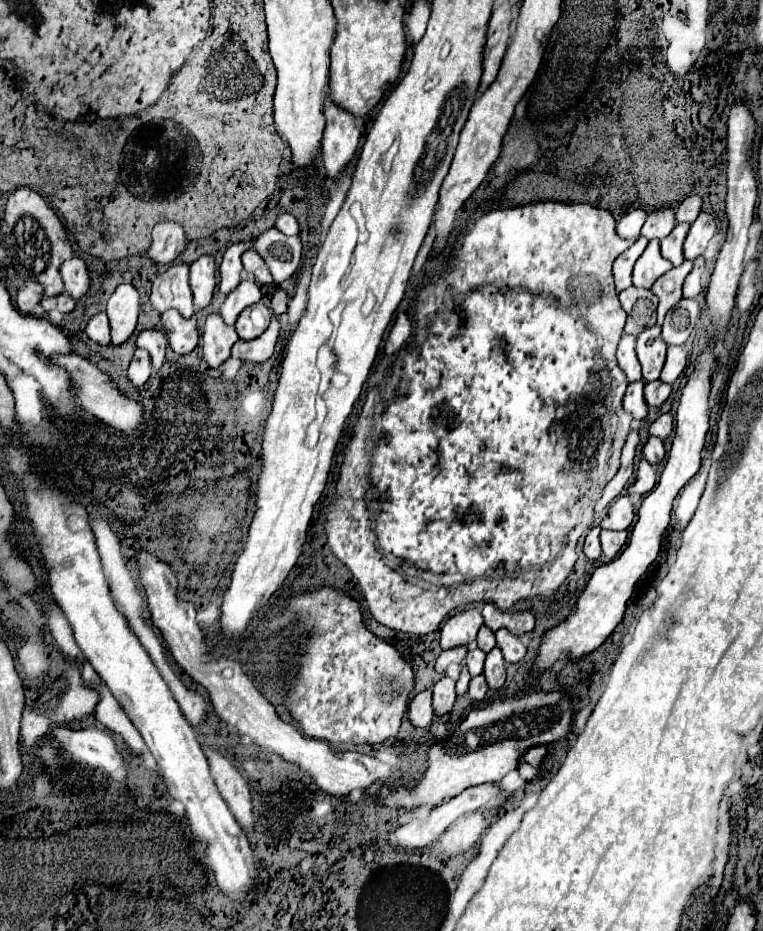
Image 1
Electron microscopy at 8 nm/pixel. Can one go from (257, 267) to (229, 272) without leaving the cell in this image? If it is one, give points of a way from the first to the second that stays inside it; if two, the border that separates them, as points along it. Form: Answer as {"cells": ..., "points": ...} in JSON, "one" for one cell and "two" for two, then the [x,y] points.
{"cells":"two","points":[[245,273],[243,270],[243,263],[241,258],[243,258],[243,254],[246,251],[249,251],[250,249],[254,248]]}

